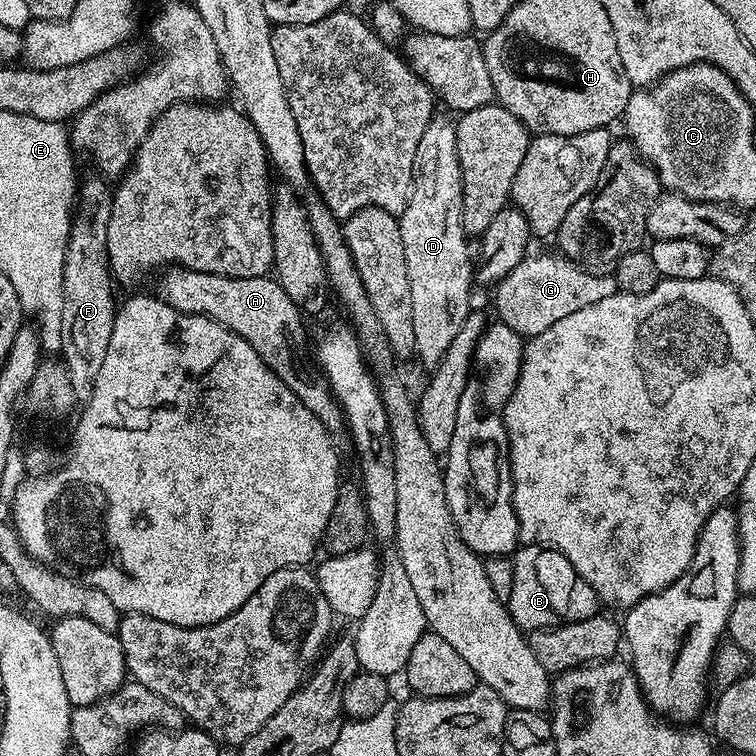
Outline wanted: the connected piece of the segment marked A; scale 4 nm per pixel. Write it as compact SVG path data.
M168 266L163 269L160 281L154 289L155 295L162 302L174 306L174 310L209 316L214 322L226 326L234 334L238 334L250 346L254 346L254 354L266 362L266 366L283 382L293 394L300 399L302 406L322 422L329 433L344 432L344 414L336 403L332 389L328 387L323 375L312 373L312 368L304 364L304 320L301 305L295 304L282 290L282 286L271 275L254 278L230 278L222 274L206 274Z

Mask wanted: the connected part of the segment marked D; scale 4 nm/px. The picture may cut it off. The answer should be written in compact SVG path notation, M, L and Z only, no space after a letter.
M437 115L426 126L426 134L418 141L418 154L414 158L414 170L412 171L412 192L408 195L406 210L399 213L400 233L402 234L402 250L406 250L406 274L410 274L410 298L412 299L412 313L414 314L414 342L416 343L415 359L421 360L428 370L435 369L440 359L446 354L450 342L454 342L454 334L462 330L462 322L466 322L470 311L470 290L474 286L474 252L468 249L470 237L462 226L462 166L458 162L458 138L456 137L456 125L450 119Z

